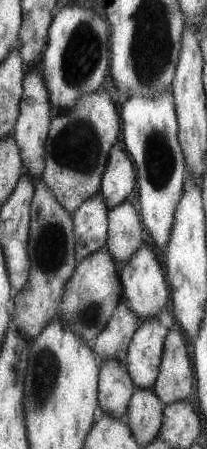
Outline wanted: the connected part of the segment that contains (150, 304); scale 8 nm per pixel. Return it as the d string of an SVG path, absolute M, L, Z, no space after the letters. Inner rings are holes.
M144 240L139 246L139 250L123 264L118 267L118 273L121 281L121 300L131 308L131 312L143 320L143 318L149 318L149 316L162 315L166 316L165 306L167 302L167 281L165 278L164 269L155 254L152 246L149 243L145 243Z

